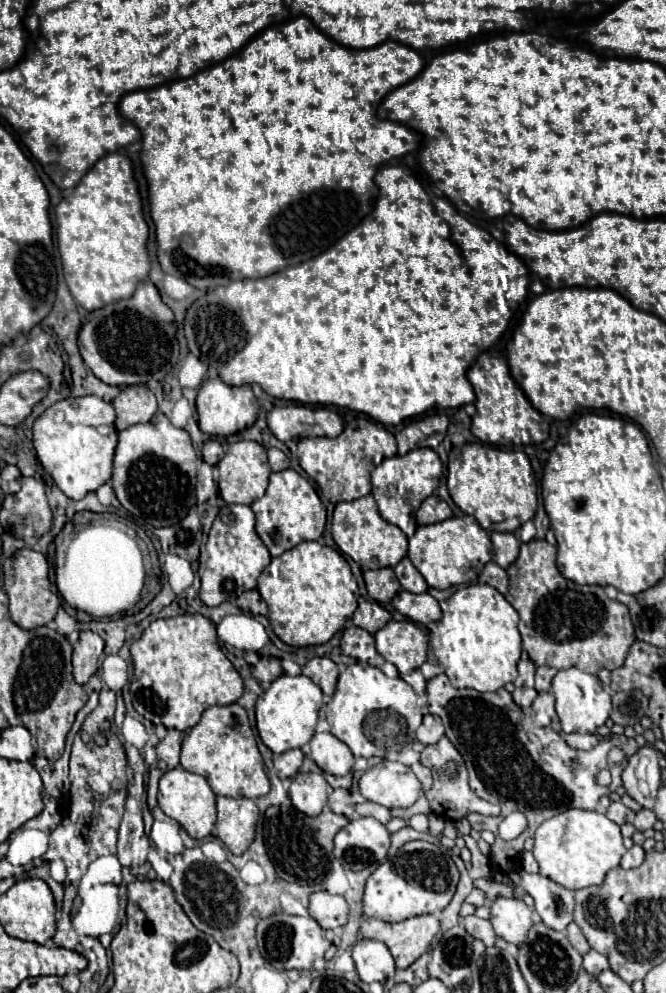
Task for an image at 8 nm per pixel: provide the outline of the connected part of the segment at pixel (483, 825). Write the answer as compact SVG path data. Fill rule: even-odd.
M468 814L466 820L468 820L470 826L472 826L474 830L478 830L478 832L490 830L490 832L498 834L498 822L500 822L502 818L484 818L484 816L478 816L478 814Z

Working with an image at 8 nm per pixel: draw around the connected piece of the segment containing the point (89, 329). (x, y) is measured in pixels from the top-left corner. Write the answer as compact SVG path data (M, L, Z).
M142 280L132 298L118 300L92 312L82 324L78 342L84 350L80 352L84 364L94 372L96 378L110 386L144 384L152 378L162 380L176 366L180 356L174 314L162 302L156 286L150 280Z

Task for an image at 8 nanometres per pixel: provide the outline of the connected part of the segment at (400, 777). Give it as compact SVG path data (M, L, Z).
M380 762L366 770L360 780L360 794L386 808L408 808L422 794L420 782L410 770L400 770L396 762Z

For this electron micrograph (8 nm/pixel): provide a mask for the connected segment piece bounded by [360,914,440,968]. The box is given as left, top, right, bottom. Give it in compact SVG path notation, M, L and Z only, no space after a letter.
M432 914L414 916L398 924L382 922L376 918L364 918L360 932L364 938L384 942L394 956L396 968L408 968L428 948L432 938L440 930L440 920Z

